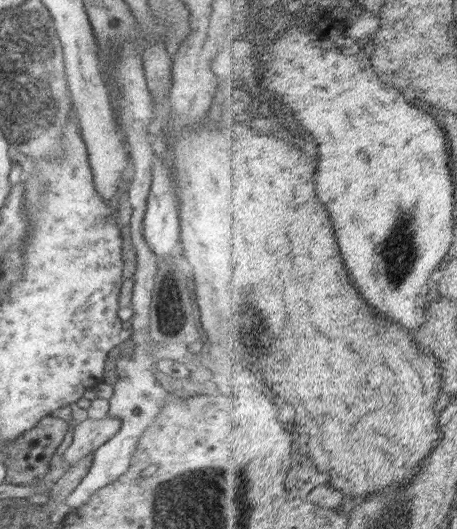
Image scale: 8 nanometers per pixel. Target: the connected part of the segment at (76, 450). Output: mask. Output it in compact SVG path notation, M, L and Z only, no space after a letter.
M108 416L97 420L88 417L80 422L73 431L73 444L67 451L66 459L73 464L73 461L95 453L115 436L121 424L118 417Z

